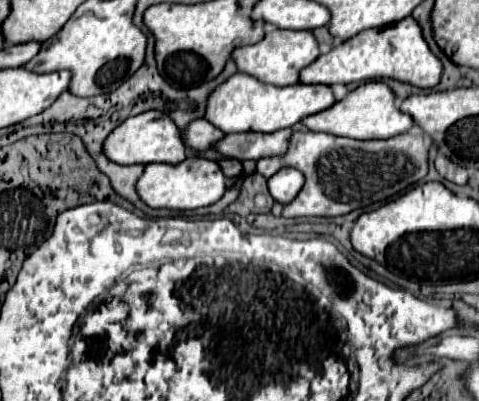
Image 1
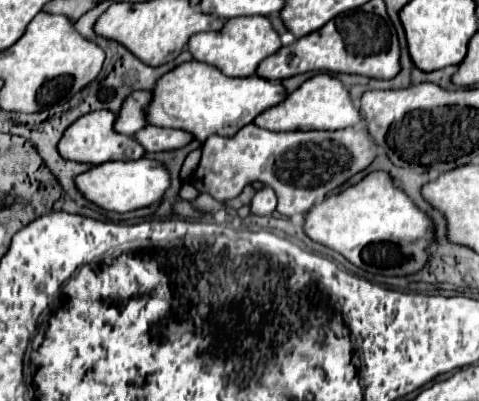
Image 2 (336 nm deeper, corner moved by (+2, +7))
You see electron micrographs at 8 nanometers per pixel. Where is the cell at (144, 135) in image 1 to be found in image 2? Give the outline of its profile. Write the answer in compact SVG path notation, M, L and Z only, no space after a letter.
M96 110L88 112L86 116L78 118L70 128L66 128L62 140L58 142L58 154L66 160L82 162L82 164L104 164L108 160L138 160L144 156L144 148L132 138L122 136L114 130L116 114L110 110Z

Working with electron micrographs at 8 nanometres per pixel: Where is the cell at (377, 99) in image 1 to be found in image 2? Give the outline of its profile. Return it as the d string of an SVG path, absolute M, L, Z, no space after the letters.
M316 74L300 84L290 96L286 96L284 104L262 112L262 116L254 118L254 124L266 130L342 130L354 126L362 120L360 112L352 106L348 90L342 82L330 74Z

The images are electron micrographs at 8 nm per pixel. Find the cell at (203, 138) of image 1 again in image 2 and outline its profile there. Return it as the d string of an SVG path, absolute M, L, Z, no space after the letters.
M146 90L132 92L122 102L122 108L118 110L118 124L114 128L118 128L118 132L122 132L126 136L132 136L140 128L144 128L146 126L144 108L148 102L150 102L150 92L146 92Z

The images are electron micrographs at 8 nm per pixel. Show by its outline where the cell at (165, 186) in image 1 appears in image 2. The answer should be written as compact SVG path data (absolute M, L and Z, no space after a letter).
M142 158L142 160L132 160L132 162L98 164L86 170L82 176L76 176L74 180L76 180L74 184L78 192L92 204L104 210L112 210L112 212L130 212L130 210L144 208L158 202L170 184L170 174L160 162Z

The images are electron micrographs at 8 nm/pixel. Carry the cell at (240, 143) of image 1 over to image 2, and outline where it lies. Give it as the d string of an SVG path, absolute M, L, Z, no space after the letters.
M150 124L146 128L142 128L142 132L134 134L134 138L142 144L142 148L146 148L146 152L174 150L174 148L182 148L194 140L194 136L184 130L160 128L160 126L150 126Z

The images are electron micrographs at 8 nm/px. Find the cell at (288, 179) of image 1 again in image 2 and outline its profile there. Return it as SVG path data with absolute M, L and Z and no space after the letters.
M262 188L254 194L250 202L250 212L256 216L270 216L276 210L276 194L272 188Z

